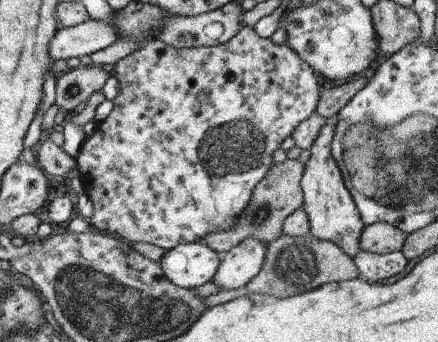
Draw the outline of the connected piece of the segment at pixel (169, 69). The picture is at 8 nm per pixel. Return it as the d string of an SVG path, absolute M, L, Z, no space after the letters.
M250 26L243 28L226 43L210 47L176 49L159 39L150 39L141 50L132 52L114 66L114 77L119 83L119 94L112 100L113 110L96 127L95 134L84 142L74 160L85 194L94 205L94 215L88 219L92 229L120 239L133 246L146 242L166 251L180 243L192 243L209 233L232 229L239 222L243 209L248 205L252 190L268 173L273 154L280 149L285 138L290 137L298 124L313 116L320 99L320 86L316 72L288 44L275 44L271 38L264 39Z

